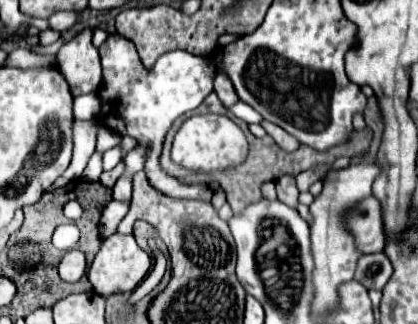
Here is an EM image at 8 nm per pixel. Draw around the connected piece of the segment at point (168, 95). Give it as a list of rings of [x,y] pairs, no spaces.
[[[110,34],[106,42],[98,48],[102,65],[102,82],[97,91],[99,95],[101,110],[96,120],[112,132],[120,136],[132,136],[136,140],[136,146],[148,146],[150,152],[144,162],[144,172],[148,176],[148,182],[170,198],[180,200],[210,200],[212,190],[208,186],[184,186],[176,178],[168,176],[160,168],[160,152],[162,142],[172,126],[172,122],[190,112],[196,110],[202,100],[212,92],[214,84],[214,62],[208,58],[192,56],[184,50],[168,52],[160,56],[154,64],[154,68],[146,70],[140,62],[138,52],[134,50],[134,44],[120,36]]]

